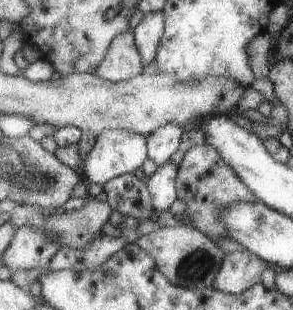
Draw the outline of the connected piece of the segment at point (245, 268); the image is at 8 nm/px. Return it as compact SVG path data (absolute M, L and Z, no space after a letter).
M247 250L229 253L223 259L213 287L228 294L244 293L256 283L263 282L262 273L268 266L271 265Z

